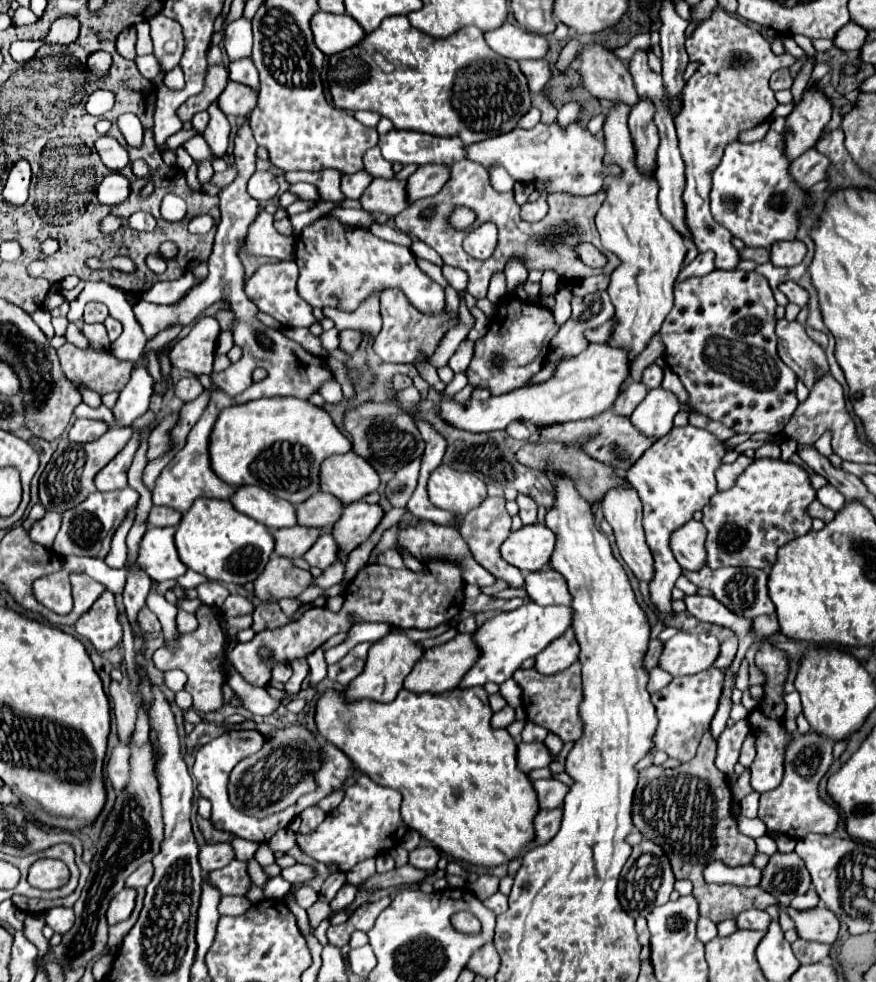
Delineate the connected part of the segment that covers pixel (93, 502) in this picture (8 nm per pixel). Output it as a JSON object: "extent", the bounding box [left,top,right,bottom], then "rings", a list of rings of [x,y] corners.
{"extent":[54,488,138,558],"rings":[[[132,488],[116,492],[92,492],[84,502],[66,510],[62,514],[62,528],[56,534],[54,552],[58,554],[76,554],[76,556],[94,556],[104,558],[110,550],[110,538],[118,524],[124,520],[126,512],[138,502],[138,492]]]}

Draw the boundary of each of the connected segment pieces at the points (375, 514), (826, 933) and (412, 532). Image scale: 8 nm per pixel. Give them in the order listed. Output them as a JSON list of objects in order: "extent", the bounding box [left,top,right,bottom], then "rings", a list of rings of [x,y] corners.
[{"extent":[332,502,384,554],"rings":[[[354,502],[344,508],[342,518],[332,528],[340,554],[348,554],[358,548],[370,534],[376,530],[384,516],[384,510],[378,504],[368,502]]]},{"extent":[784,904,840,944],"rings":[[[818,904],[812,910],[796,910],[792,906],[786,906],[784,910],[794,920],[800,938],[824,942],[824,944],[832,944],[836,940],[840,922],[838,922],[836,914],[832,914],[822,904]]]},{"extent":[396,514,496,586],"rings":[[[406,514],[404,518],[402,518],[402,532],[400,532],[400,536],[398,536],[398,542],[396,542],[396,546],[398,548],[408,548],[418,560],[430,560],[430,558],[434,558],[434,560],[444,560],[444,558],[448,558],[448,560],[456,560],[456,562],[460,562],[462,566],[464,566],[464,582],[468,582],[468,584],[476,584],[476,586],[492,586],[494,582],[496,582],[496,578],[492,578],[492,574],[488,574],[488,570],[484,570],[474,558],[472,558],[472,554],[470,554],[470,550],[468,550],[468,544],[464,542],[464,538],[460,536],[460,532],[458,530],[454,530],[454,528],[448,528],[448,526],[438,526],[438,524],[434,524],[434,522],[428,522],[428,520],[420,520],[420,518],[414,518],[412,514]]]}]

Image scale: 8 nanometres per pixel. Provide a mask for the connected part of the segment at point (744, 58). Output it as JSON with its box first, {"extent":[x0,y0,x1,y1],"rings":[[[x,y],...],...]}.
{"extent":[674,6,796,270],"rings":[[[716,6],[712,14],[696,24],[692,36],[686,38],[686,52],[690,62],[698,62],[696,72],[682,90],[682,110],[674,120],[680,154],[686,162],[686,188],[682,194],[686,208],[686,226],[698,252],[714,252],[716,268],[732,270],[740,258],[730,244],[732,234],[714,222],[710,214],[710,178],[720,164],[724,148],[738,140],[746,130],[762,124],[778,106],[774,91],[769,86],[770,74],[782,66],[792,66],[796,58],[788,52],[774,54],[770,42],[736,16]]]}

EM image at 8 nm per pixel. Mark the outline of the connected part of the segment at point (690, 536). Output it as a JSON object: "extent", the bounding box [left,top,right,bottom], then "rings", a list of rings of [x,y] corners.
{"extent":[670,520,706,570],"rings":[[[692,520],[680,526],[680,530],[672,532],[670,550],[682,568],[698,570],[704,566],[704,560],[706,560],[704,542],[706,542],[704,524],[698,520]]]}

